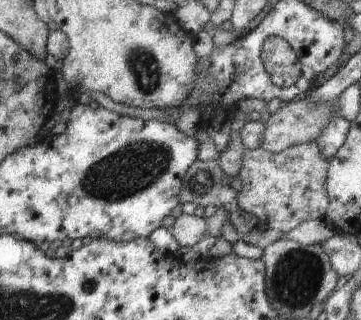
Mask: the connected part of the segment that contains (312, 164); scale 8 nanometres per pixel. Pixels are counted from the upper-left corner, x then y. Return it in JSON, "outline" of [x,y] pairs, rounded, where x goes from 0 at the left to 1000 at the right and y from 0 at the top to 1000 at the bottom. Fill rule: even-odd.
{"outline":[[[873,441],[806,456],[770,478],[729,459],[684,466],[659,544],[670,569],[670,591],[654,609],[659,644],[729,688],[742,713],[787,728],[820,700],[900,681],[914,628],[903,597],[909,513]]]}

